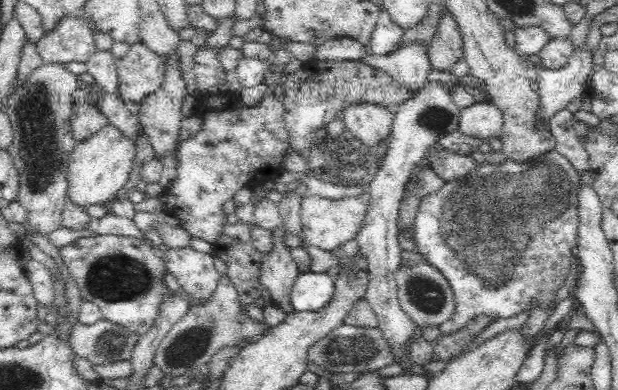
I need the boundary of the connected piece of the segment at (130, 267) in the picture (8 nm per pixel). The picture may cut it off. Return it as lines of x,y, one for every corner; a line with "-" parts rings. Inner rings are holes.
111,234
81,237
59,248
59,253
80,290
82,300
96,304
101,310
102,319
122,325
140,337
152,328
156,318
159,318
160,306
163,305
164,294
168,294
169,288
164,281
165,262
142,239

